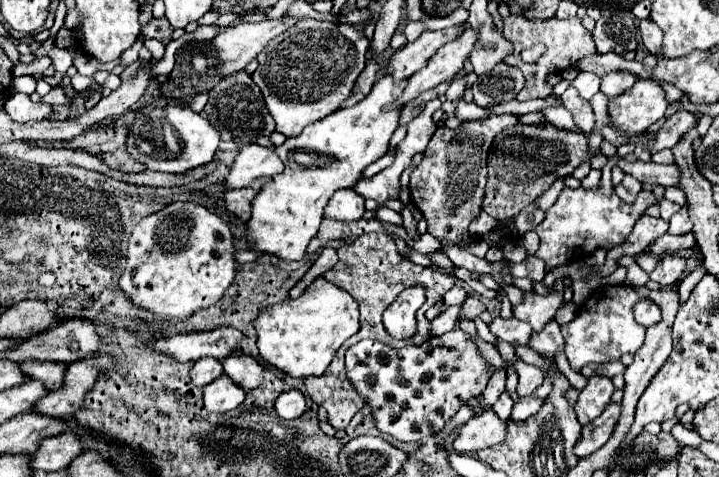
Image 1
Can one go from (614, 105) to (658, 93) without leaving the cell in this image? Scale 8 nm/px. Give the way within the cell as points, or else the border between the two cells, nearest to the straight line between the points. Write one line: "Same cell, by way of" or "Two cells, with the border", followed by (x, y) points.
Same cell, by way of (648, 97)

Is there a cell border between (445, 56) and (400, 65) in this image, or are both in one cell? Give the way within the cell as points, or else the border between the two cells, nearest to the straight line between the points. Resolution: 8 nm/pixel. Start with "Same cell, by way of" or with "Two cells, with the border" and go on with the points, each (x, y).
Two cells, with the border (407, 78), (423, 69), (440, 47), (457, 39), (461, 32), (468, 27)

